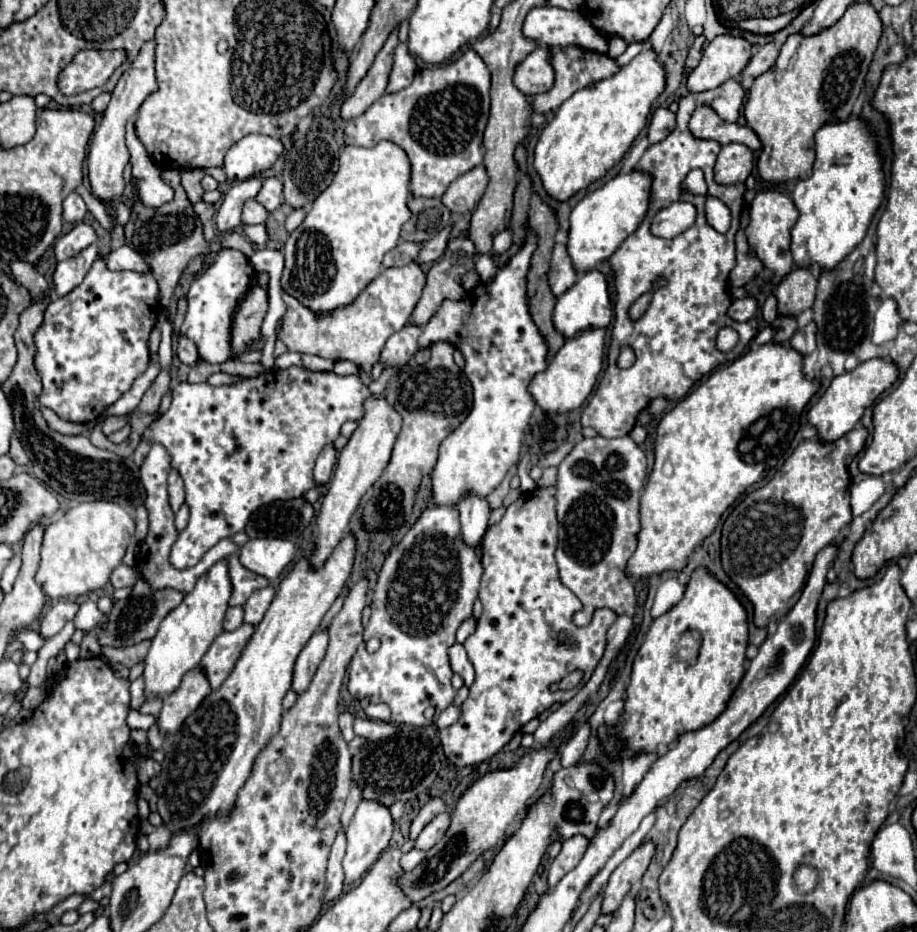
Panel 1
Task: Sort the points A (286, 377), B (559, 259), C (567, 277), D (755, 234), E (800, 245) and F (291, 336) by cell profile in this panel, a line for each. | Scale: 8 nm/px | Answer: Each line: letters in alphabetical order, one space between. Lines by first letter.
A
B C
D
E
F

